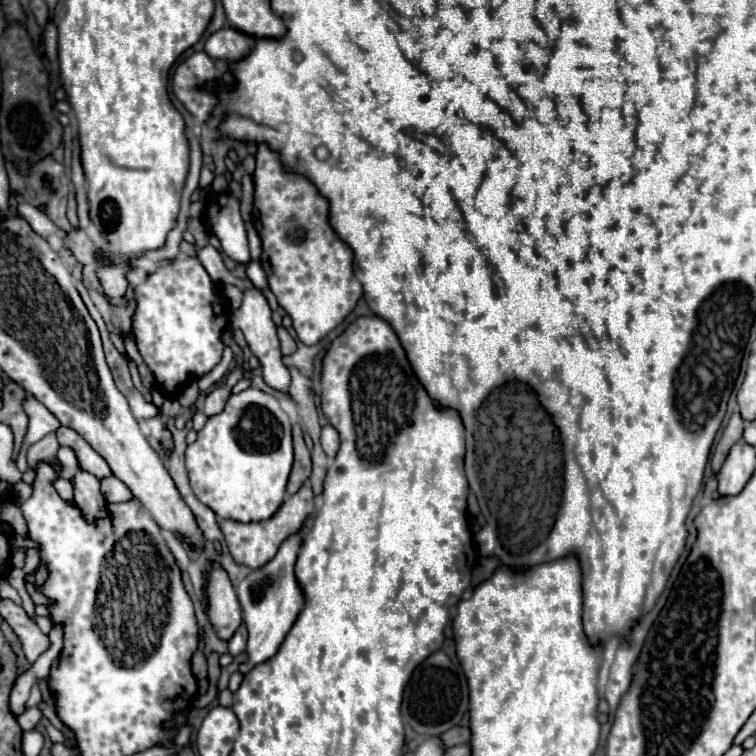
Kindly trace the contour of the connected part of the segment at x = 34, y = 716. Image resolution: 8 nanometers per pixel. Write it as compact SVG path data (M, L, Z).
M30 707L30 709L26 709L26 711L18 717L20 727L22 727L24 731L34 729L34 727L40 723L40 719L42 719L42 711L40 711L40 707Z

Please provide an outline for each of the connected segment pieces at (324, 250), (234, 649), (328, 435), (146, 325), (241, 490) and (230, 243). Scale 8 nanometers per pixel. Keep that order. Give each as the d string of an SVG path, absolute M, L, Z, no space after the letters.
M260 143L258 149L256 149L256 171L254 171L252 177L254 177L254 211L256 211L256 215L258 215L258 219L256 219L256 223L258 223L258 225L256 225L256 231L258 231L260 239L262 239L262 249L264 249L264 251L262 251L262 269L266 271L268 287L270 287L270 291L276 295L280 307L290 315L292 327L294 327L298 339L300 339L304 345L316 345L316 343L318 343L320 339L324 339L334 327L338 327L338 325L346 319L346 315L350 315L350 313L354 311L358 299L362 297L362 285L360 285L360 281L354 277L354 271L352 271L354 253L352 253L352 249L336 235L336 231L334 231L334 229L330 227L330 223L328 223L328 209L330 209L328 199L322 197L322 195L318 193L318 189L316 189L304 175L286 171L286 169L282 167L280 153L276 153L274 149L270 149L266 143Z
M242 625L242 627L234 633L234 637L228 641L228 649L230 649L230 655L232 655L232 657L240 655L240 653L246 649L246 637L248 637L248 633L246 633L246 627Z
M332 425L322 427L322 437L320 437L320 441L322 441L322 449L324 449L324 453L326 453L330 459L334 459L336 453L338 453L338 447L340 447L338 431L336 431Z
M196 257L170 261L166 267L150 273L134 291L138 301L134 315L136 347L154 371L164 395L176 397L190 377L202 377L220 363L224 351L220 335L228 327L230 317L228 301Z
M248 387L240 393L232 393L224 409L218 415L208 417L206 425L198 431L198 439L186 449L186 469L190 475L190 487L194 495L208 505L222 519L236 519L242 523L270 519L280 507L286 481L292 467L292 433L290 419L280 409L274 395L264 393L256 387Z
M220 195L216 201L222 201L216 217L210 219L210 233L218 237L222 251L236 263L248 263L248 239L244 219L240 215L240 201L230 195Z

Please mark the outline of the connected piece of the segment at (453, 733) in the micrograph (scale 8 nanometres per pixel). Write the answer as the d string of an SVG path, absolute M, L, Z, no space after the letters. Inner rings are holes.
M452 727L448 729L444 735L440 735L444 747L454 747L454 745L460 745L460 743L468 743L470 741L470 729L468 727Z

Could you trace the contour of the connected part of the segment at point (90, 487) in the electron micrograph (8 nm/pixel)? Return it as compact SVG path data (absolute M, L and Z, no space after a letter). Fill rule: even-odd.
M78 469L78 473L74 475L74 481L76 481L74 503L80 509L82 517L88 523L94 523L94 521L106 517L108 515L108 509L106 509L108 505L100 495L100 481L94 475L90 475L82 469Z

